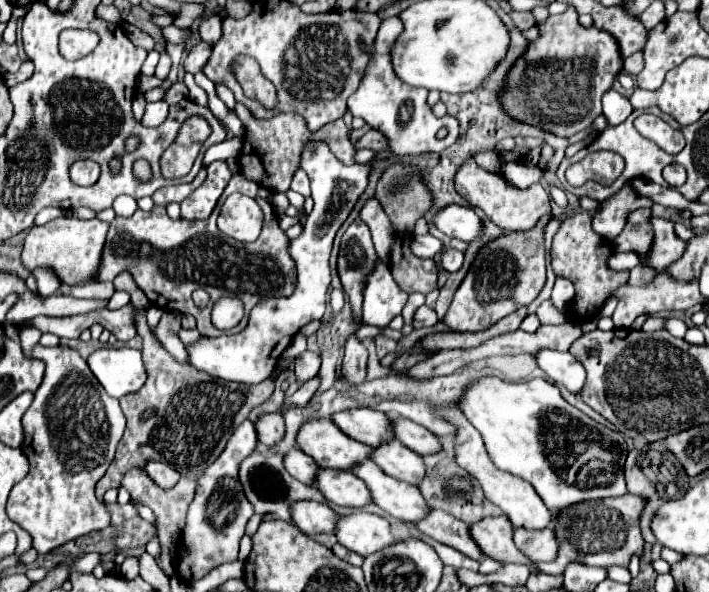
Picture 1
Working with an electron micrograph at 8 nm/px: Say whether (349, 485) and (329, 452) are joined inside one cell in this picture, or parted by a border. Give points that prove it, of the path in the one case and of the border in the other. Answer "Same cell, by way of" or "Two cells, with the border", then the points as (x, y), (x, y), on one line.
Two cells, with the border (318, 467), (332, 468), (337, 470), (349, 470)

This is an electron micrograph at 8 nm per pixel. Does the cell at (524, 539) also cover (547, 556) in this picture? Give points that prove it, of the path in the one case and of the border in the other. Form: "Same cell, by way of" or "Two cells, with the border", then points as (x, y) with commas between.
Same cell, by way of (541, 538)

